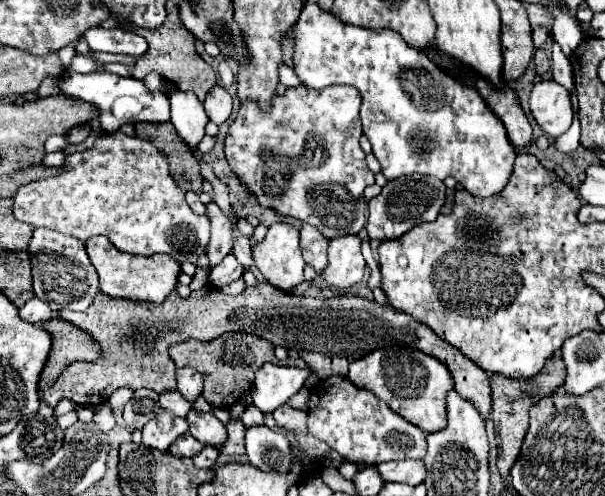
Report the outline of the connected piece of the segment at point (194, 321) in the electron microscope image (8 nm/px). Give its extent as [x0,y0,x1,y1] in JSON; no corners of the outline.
[40,281,490,417]

